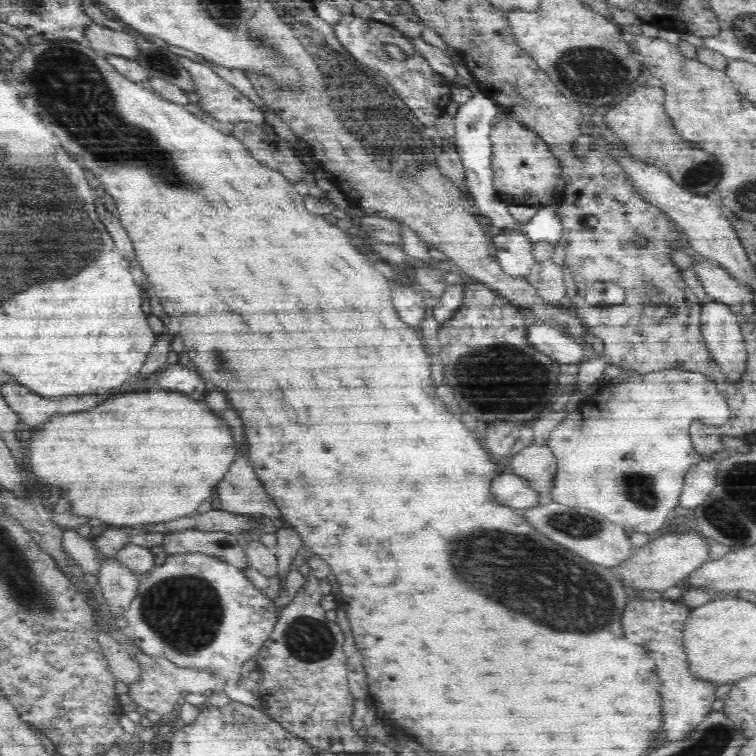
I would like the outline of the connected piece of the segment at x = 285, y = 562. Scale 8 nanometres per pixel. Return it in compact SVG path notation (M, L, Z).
M278 528L275 535L277 536L277 544L273 552L274 555L276 555L277 562L276 575L280 588L284 588L284 586L286 586L285 579L290 571L291 562L295 558L298 550L304 547L305 544L300 534L292 528Z

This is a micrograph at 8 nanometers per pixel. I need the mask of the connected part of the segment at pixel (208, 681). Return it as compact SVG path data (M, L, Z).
M142 651L130 652L130 657L138 665L138 676L136 676L136 681L131 681L127 684L129 687L129 696L135 703L144 707L145 710L154 711L160 709L160 711L166 713L166 717L169 717L173 712L175 704L182 696L184 688L190 690L191 687L196 686L197 691L198 688L202 688L202 690L208 688L210 690L214 686L216 689L222 689L227 683L225 679L220 677L212 678L208 671L194 671L172 666L168 660L164 660L164 658L152 658Z

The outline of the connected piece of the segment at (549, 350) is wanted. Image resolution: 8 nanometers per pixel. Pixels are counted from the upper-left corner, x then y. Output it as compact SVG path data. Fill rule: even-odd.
M535 322L524 326L524 333L532 347L551 356L563 367L583 360L586 346L554 324Z

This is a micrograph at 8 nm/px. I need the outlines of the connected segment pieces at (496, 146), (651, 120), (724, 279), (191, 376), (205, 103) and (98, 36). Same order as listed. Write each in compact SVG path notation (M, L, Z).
M510 118L497 120L491 130L492 166L495 187L510 205L539 207L552 202L556 182L562 172L559 159L534 131Z
M640 86L620 104L610 108L604 115L609 129L626 145L632 159L664 171L680 188L697 195L709 195L716 192L716 182L720 176L720 166L712 154L702 150L692 150L692 144L686 142L672 128L668 116L662 108L664 91L662 87Z
M696 257L693 259L696 260L695 264L689 268L698 275L708 299L725 304L733 313L740 316L744 286L712 261L705 259L701 263Z
M174 364L160 374L158 386L162 390L172 390L172 392L182 392L182 394L192 394L194 392L192 398L202 398L204 394L208 396L206 382L200 378L200 374L194 372L194 370L188 370L180 364Z
M180 57L182 66L193 76L198 87L199 105L208 115L224 123L247 120L256 124L265 123L262 110L238 90L231 82L224 80L216 71L201 62Z
M92 23L86 32L87 43L96 51L106 55L136 59L140 54L137 36L123 30L112 30L107 26Z

